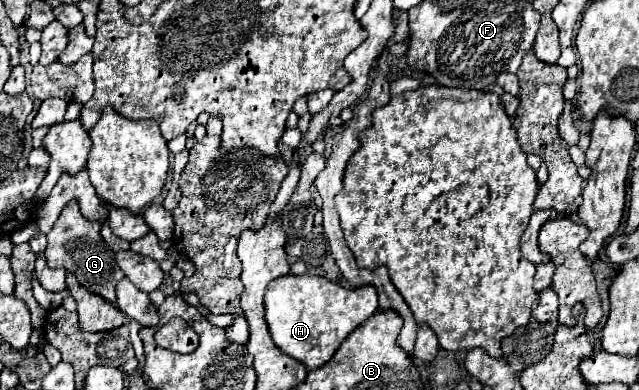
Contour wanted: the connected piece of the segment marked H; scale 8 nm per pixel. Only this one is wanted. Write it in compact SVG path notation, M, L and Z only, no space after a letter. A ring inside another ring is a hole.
M304 274L304 276L282 276L266 288L266 322L274 344L288 356L296 358L308 370L324 366L338 346L354 332L366 318L378 310L378 296L374 286L362 286L346 290L326 278Z

